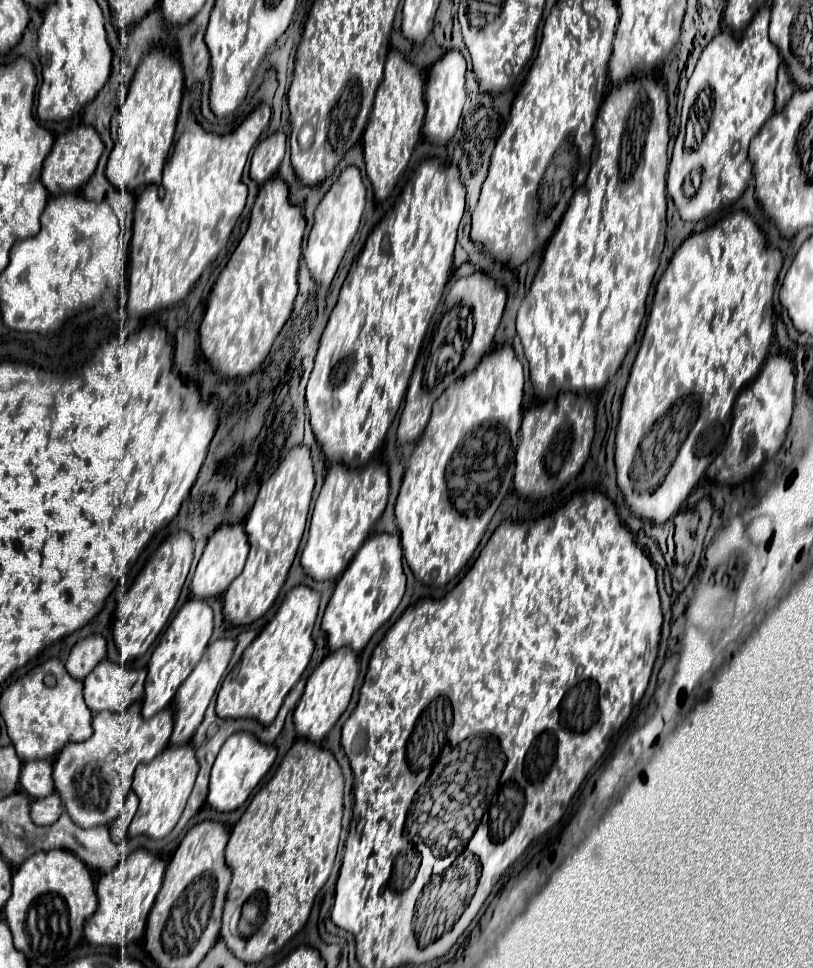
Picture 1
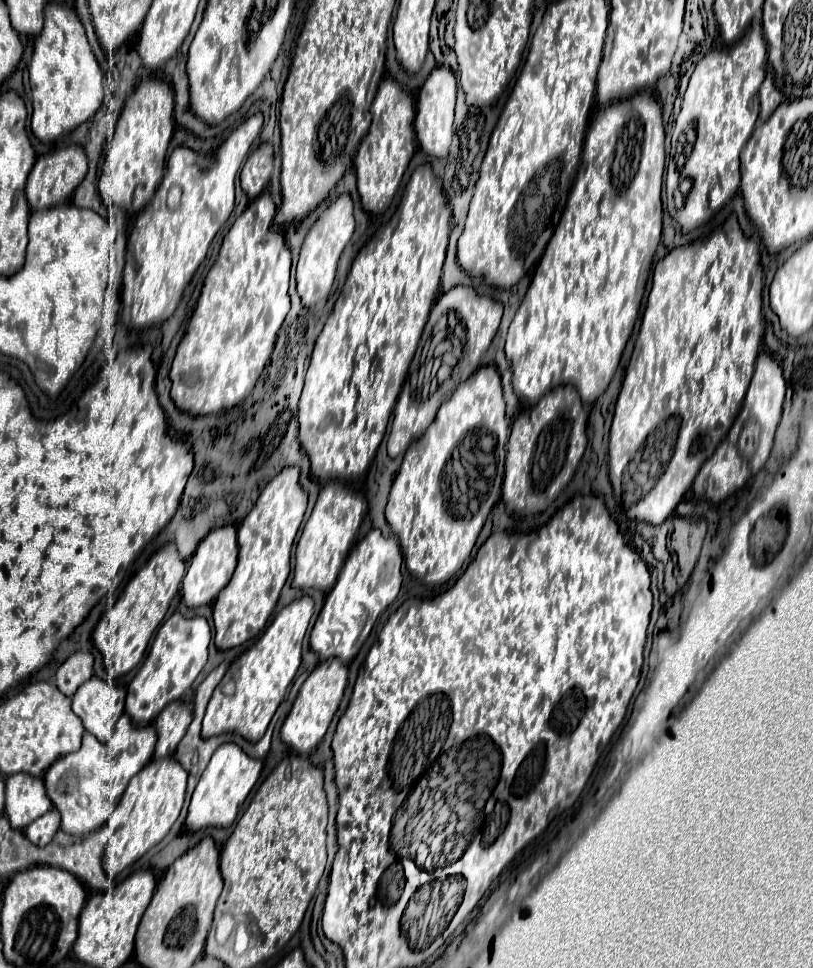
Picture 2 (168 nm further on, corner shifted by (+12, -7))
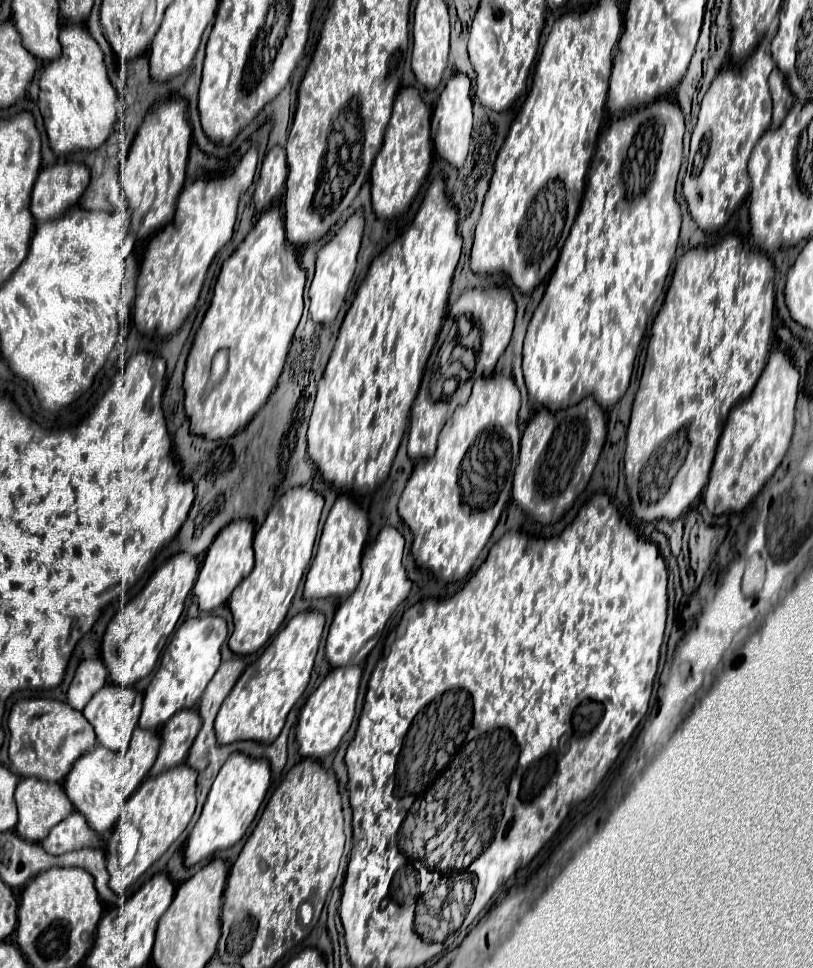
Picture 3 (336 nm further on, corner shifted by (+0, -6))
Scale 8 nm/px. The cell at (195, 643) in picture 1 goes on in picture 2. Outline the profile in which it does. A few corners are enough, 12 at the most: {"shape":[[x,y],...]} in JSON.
{"shape":[[173,613],[129,685],[125,713],[151,725],[207,663],[205,617]]}

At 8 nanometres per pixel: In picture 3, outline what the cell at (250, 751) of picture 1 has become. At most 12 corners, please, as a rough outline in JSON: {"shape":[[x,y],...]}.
{"shape":[[231,754],[185,846],[185,866],[231,848],[271,784],[263,758]]}

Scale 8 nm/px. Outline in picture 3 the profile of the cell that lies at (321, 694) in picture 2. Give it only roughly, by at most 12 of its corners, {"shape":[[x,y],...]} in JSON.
{"shape":[[359,666],[333,668],[297,722],[299,754],[329,756],[347,734]]}

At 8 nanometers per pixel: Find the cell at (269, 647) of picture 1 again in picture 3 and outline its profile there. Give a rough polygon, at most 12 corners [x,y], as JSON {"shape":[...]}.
{"shape":[[295,614],[215,718],[271,744],[309,684],[325,616]]}

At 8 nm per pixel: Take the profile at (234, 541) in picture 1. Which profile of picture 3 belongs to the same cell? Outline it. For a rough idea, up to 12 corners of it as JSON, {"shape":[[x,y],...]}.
{"shape":[[251,520],[225,526],[193,588],[201,612],[227,602],[253,568]]}

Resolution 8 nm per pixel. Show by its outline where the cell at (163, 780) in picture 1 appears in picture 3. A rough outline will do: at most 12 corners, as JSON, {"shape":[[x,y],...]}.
{"shape":[[187,764],[149,776],[123,818],[141,830],[127,866],[107,862],[123,894],[185,830],[196,809]]}

